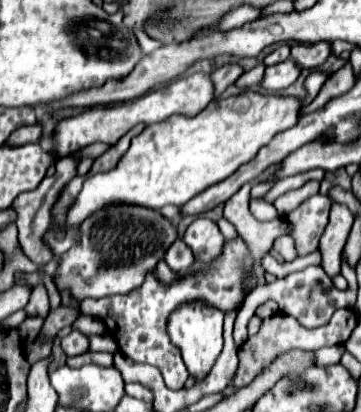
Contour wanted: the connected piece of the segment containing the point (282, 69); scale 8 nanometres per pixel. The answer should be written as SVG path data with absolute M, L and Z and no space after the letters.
M290 59L288 61L282 61L278 65L272 65L272 67L266 67L264 71L264 77L262 77L262 87L268 91L268 93L280 93L282 89L290 87L300 75L300 69L296 69L296 63L292 63Z

